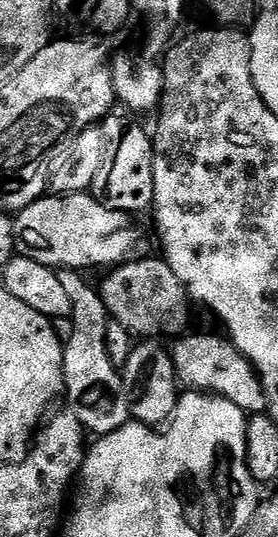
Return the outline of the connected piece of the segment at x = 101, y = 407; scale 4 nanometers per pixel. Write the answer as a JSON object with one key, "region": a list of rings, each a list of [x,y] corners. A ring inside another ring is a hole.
{"region":[[[62,269],[58,271],[60,286],[72,301],[70,320],[73,336],[62,349],[62,377],[65,398],[70,398],[69,410],[82,422],[91,436],[101,437],[118,431],[125,423],[131,422],[130,403],[124,393],[119,368],[110,360],[110,351],[106,348],[106,338],[112,335],[112,320],[102,300],[101,290],[86,279],[81,270]]]}

